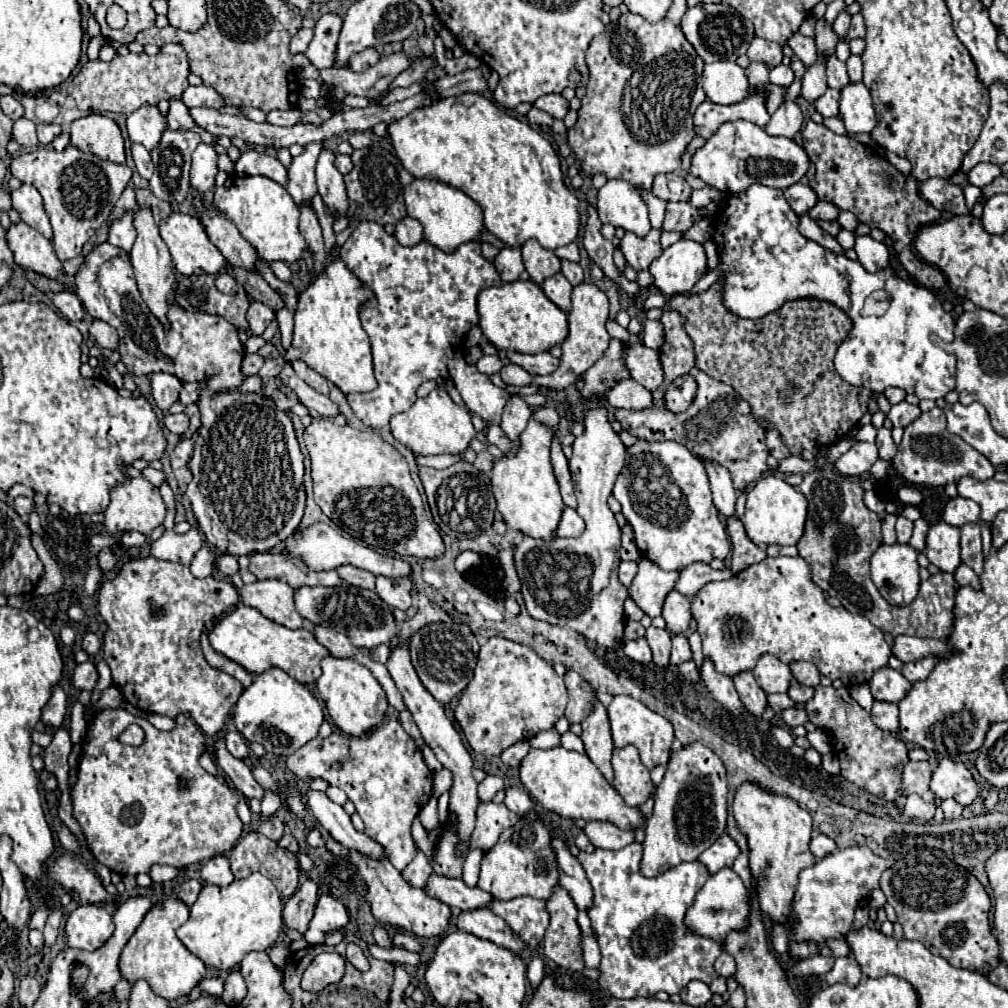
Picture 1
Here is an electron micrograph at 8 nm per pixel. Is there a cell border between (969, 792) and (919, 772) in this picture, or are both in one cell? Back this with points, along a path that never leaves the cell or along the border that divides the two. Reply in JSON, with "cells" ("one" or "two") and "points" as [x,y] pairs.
{"cells":"two","points":[[934,765],[934,770],[931,776],[930,789],[931,792],[934,794],[934,797],[937,799],[937,803]]}

